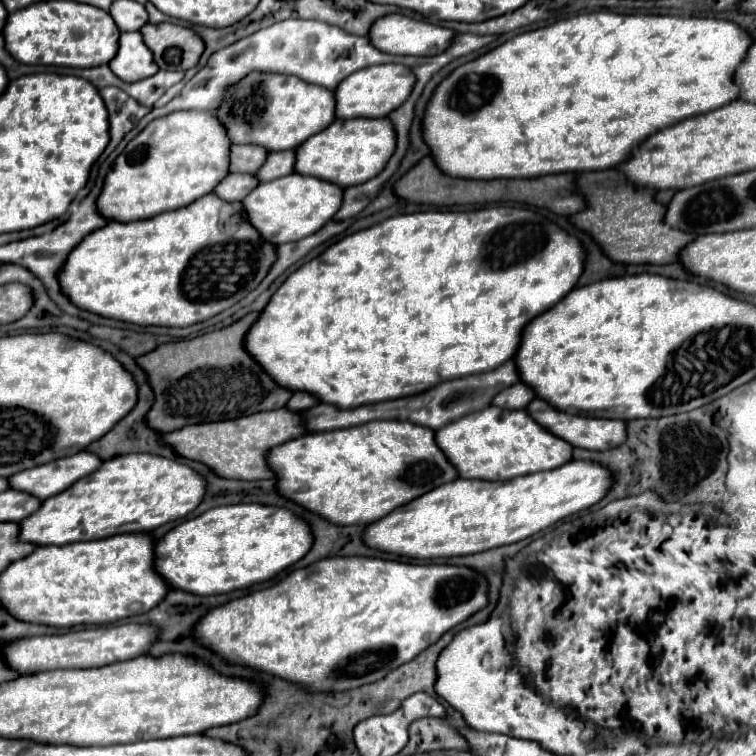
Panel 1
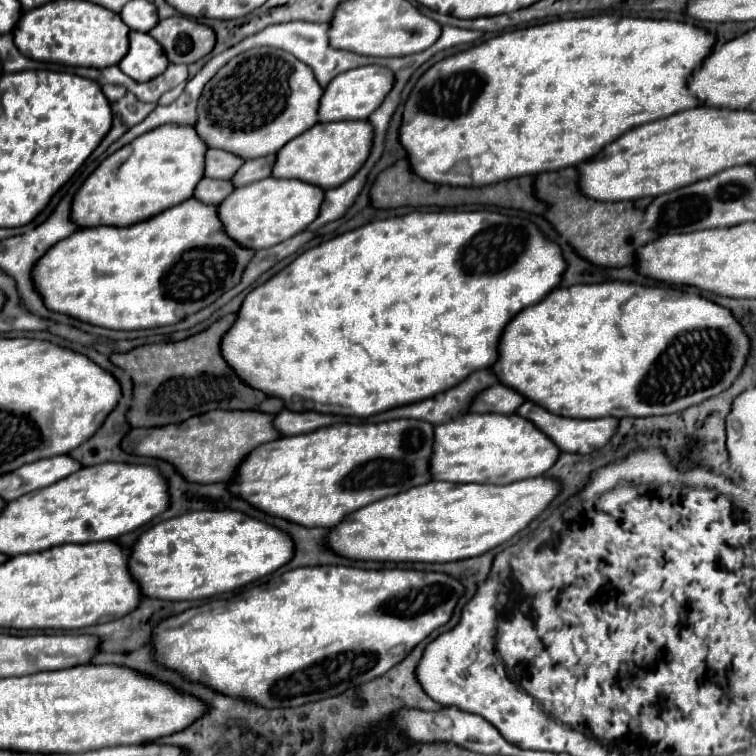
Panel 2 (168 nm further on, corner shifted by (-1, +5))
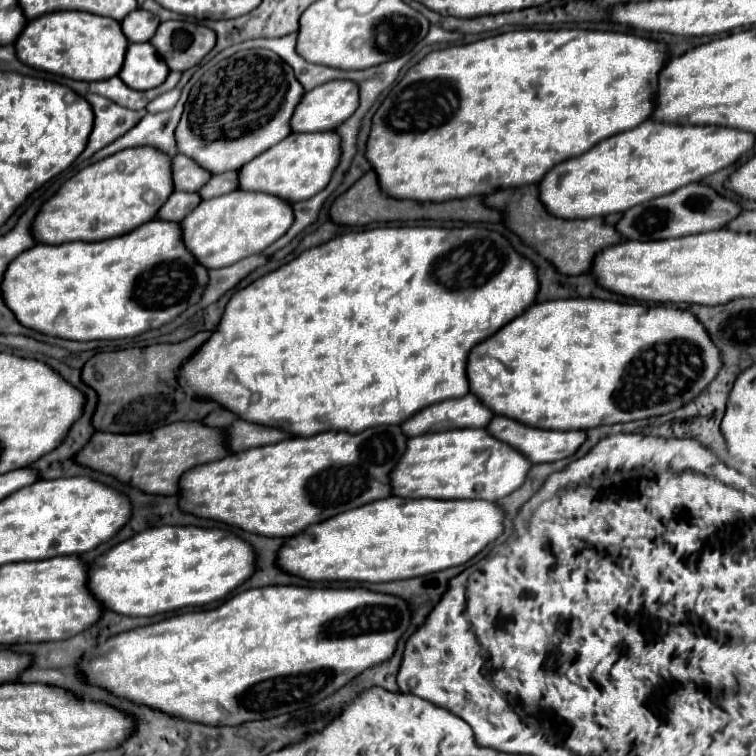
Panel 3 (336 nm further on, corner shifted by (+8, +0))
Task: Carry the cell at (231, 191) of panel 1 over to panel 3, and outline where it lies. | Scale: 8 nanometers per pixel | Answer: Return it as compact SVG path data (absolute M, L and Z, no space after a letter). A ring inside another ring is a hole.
M173 192L171 198L159 210L157 218L171 218L173 222L181 222L199 204L201 196L197 192Z

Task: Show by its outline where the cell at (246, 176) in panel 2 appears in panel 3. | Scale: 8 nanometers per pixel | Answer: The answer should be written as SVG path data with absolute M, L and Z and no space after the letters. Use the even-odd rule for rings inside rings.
M229 170L227 174L213 176L207 182L207 186L203 186L203 190L199 194L203 194L203 200L209 200L209 198L215 198L215 196L229 194L237 188L239 188L239 170Z

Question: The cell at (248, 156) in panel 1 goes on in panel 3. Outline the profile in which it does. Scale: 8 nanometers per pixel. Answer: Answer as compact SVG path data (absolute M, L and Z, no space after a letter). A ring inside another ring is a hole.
M177 154L173 158L173 184L175 190L201 190L213 174L203 170L195 160Z

